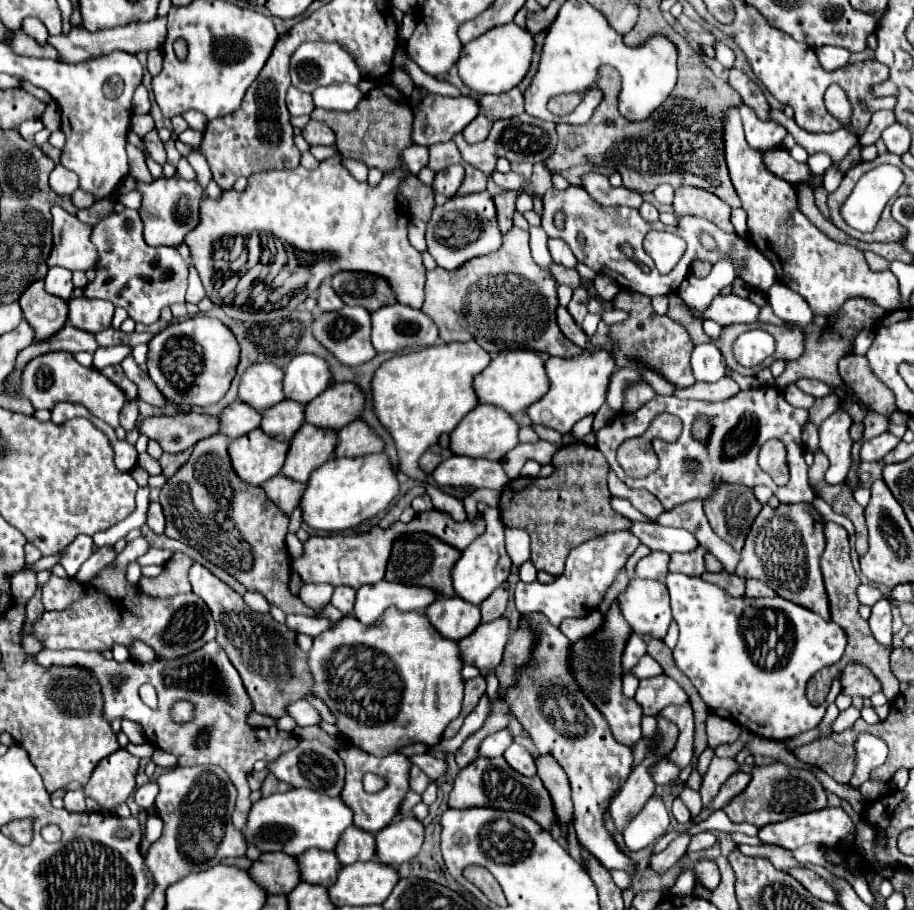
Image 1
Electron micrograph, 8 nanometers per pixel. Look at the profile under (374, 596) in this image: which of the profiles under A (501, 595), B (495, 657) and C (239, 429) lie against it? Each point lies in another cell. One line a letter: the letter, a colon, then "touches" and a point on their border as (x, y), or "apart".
A: apart
B: apart
C: apart

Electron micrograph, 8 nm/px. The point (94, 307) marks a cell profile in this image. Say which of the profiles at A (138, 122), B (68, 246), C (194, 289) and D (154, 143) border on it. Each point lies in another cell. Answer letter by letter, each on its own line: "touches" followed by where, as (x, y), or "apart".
A: apart
B: apart
C: apart
D: apart

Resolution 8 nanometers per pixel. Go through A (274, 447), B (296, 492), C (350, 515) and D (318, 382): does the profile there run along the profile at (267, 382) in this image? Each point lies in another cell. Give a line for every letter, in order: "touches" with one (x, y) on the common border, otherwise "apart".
A: apart
B: apart
C: apart
D: touches (282, 384)

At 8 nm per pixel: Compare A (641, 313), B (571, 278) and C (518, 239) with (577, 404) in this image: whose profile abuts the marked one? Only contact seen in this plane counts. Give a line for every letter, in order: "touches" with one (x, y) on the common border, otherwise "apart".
A: touches (614, 359)
B: apart
C: touches (566, 356)

